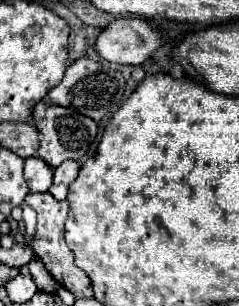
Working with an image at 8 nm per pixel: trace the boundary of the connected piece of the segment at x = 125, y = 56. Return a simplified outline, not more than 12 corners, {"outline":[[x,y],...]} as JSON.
{"outline":[[120,18],[96,40],[98,54],[138,66],[162,46],[140,18]]}

